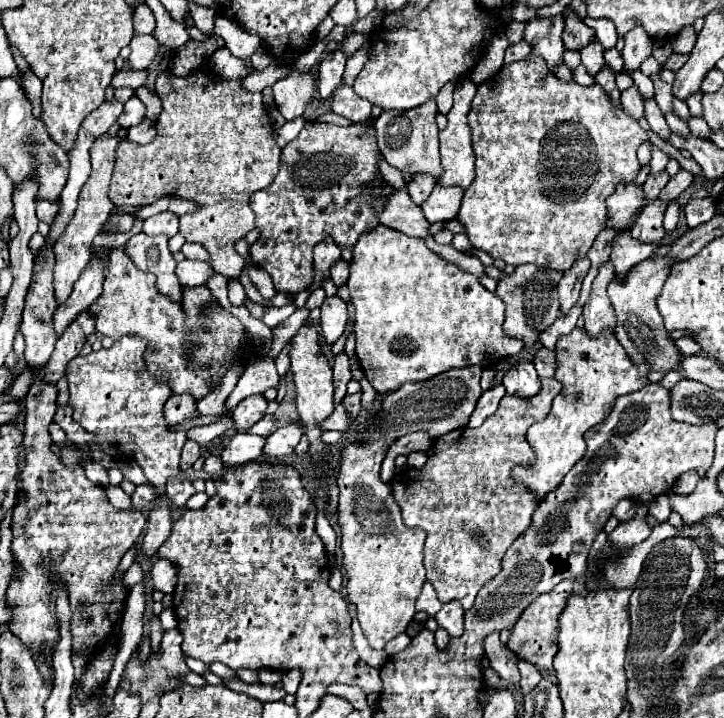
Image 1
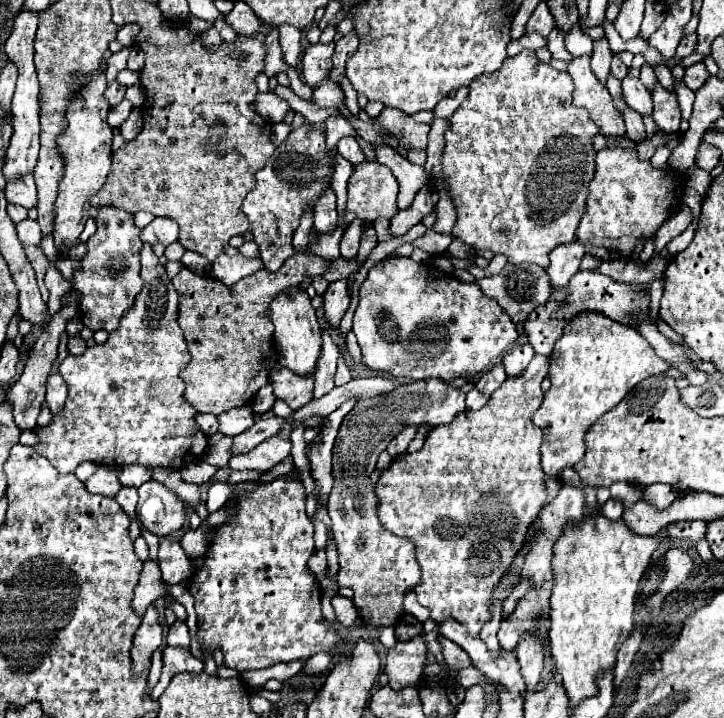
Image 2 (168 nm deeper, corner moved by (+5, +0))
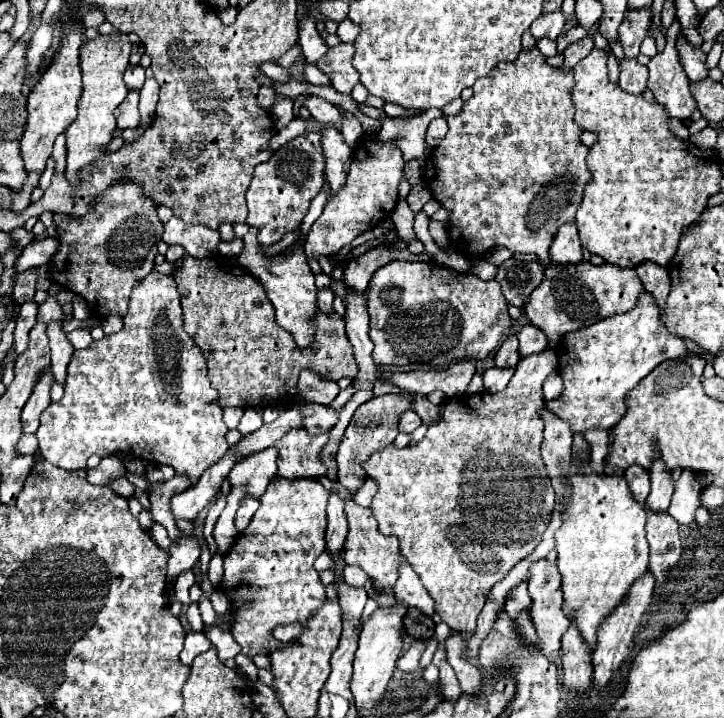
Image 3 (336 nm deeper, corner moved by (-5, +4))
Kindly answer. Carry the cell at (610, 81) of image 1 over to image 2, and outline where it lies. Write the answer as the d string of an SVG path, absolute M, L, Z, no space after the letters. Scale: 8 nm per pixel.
M602 38L598 42L594 42L594 52L592 52L592 70L598 76L598 80L602 84L606 84L606 78L610 74L610 60L612 60L612 52L608 48L608 40Z

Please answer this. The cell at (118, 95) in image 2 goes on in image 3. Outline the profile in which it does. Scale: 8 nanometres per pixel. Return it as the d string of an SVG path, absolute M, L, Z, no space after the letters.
M128 66L124 72L124 82L128 90L140 90L144 84L144 68L142 66Z

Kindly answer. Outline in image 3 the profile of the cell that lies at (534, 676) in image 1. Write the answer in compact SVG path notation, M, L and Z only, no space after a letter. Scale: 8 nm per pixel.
M546 560L536 562L534 566L530 566L530 580L528 580L528 592L532 598L532 624L536 628L538 634L538 650L550 660L550 662L558 662L560 658L560 638L562 634L568 630L570 622L564 618L562 612L562 590L560 590L560 572L556 566L548 566Z

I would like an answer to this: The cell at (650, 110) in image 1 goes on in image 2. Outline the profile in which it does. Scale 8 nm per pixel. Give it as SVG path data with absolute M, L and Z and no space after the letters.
M626 76L622 80L622 94L624 94L624 100L630 108L634 108L636 112L642 112L642 114L650 114L652 112L652 98L650 98L650 92L646 90L646 86L640 82L640 78L634 78L634 76Z

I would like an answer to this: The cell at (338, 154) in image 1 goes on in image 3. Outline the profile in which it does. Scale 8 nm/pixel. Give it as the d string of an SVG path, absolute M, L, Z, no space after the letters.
M304 132L278 148L272 158L254 170L252 184L248 188L248 226L258 228L258 242L272 246L282 240L284 234L294 232L308 212L310 200L324 186L324 148L318 132Z

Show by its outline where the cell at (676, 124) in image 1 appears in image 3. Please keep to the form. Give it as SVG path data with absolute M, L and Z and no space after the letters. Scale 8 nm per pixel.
M674 20L674 24L668 28L666 34L666 48L662 54L656 54L648 62L650 80L648 88L652 90L656 102L660 102L672 118L678 120L690 120L692 112L696 110L696 100L690 94L690 80L684 74L684 68L678 62L678 50L676 50L676 38L680 34L680 24Z

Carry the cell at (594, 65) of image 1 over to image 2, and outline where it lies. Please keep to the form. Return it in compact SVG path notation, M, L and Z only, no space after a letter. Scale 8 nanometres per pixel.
M572 26L568 32L566 32L566 50L572 54L572 56L584 56L584 54L592 54L592 38L582 34L580 26Z

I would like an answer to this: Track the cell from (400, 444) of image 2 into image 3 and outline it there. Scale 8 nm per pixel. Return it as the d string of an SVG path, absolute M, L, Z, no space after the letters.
M408 410L408 412L404 412L404 414L402 414L400 424L398 424L398 430L400 430L400 432L404 432L404 434L412 434L418 426L422 426L420 416L418 416L414 410Z

